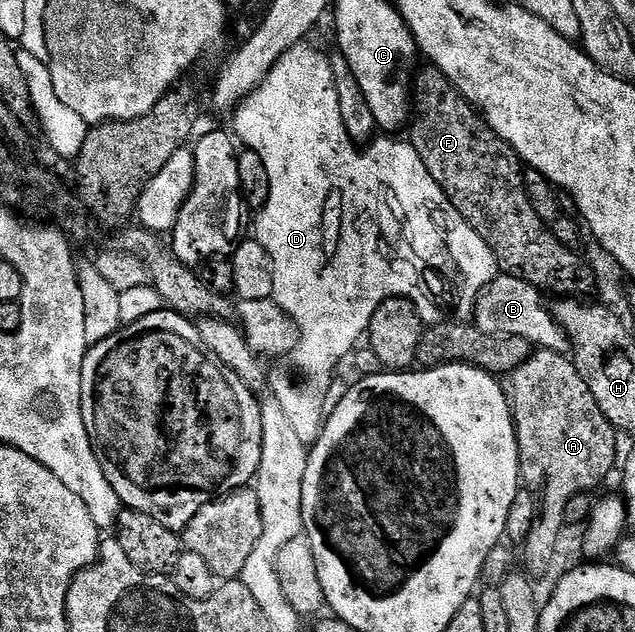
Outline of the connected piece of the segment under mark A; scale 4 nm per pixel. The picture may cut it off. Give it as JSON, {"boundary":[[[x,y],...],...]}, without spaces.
{"boundary":[[[540,348],[534,349],[522,366],[508,375],[507,393],[509,407],[513,409],[513,423],[517,429],[519,460],[521,461],[521,481],[524,489],[533,493],[537,501],[537,519],[529,526],[529,535],[525,538],[525,566],[530,575],[545,574],[553,557],[557,554],[557,541],[561,538],[561,529],[566,529],[564,513],[573,496],[595,491],[597,485],[608,474],[614,473],[615,438],[618,432],[609,423],[607,416],[595,404],[591,388],[579,376],[577,365],[572,357]]]}

